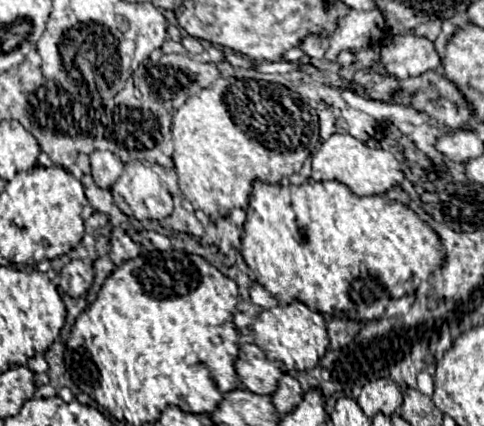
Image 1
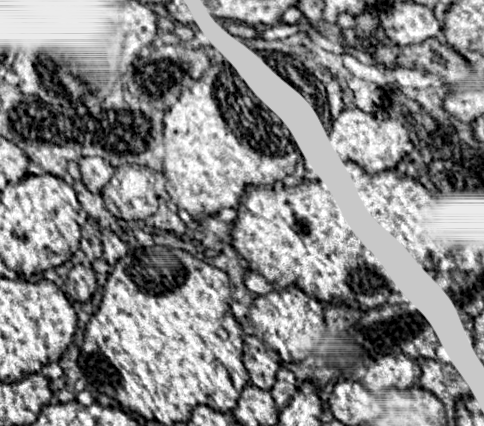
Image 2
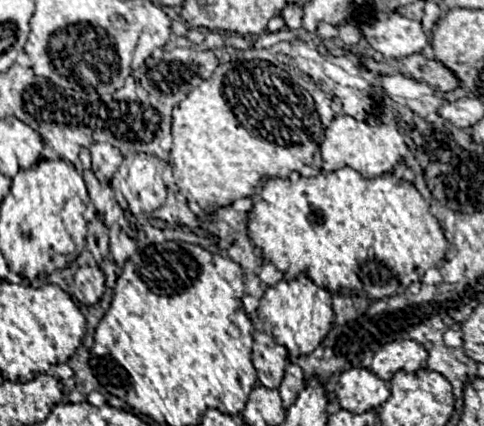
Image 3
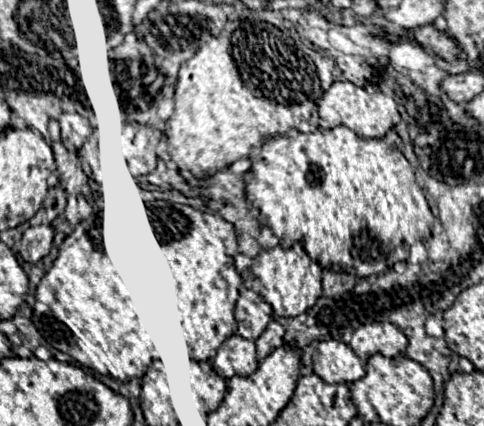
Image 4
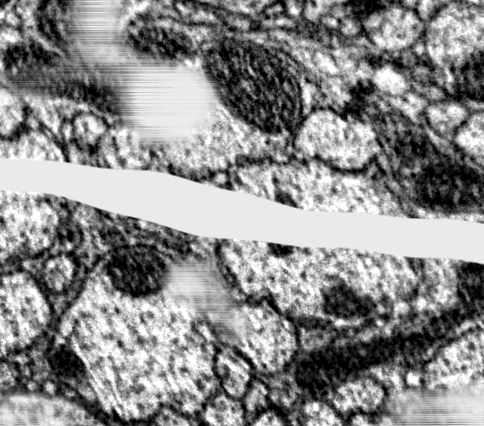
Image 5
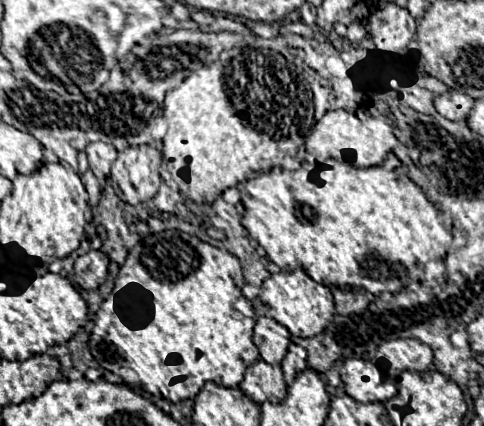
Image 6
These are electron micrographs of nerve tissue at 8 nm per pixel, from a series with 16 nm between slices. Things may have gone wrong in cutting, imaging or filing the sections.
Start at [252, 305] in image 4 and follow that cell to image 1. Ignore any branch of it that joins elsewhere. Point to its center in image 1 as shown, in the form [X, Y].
[262, 372]

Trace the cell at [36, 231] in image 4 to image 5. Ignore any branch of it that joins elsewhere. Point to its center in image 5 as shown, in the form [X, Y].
[60, 271]

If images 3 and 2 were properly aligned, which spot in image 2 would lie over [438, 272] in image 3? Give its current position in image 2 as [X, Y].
[453, 259]

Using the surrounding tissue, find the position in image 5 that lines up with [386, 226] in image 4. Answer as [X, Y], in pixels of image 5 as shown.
[364, 284]

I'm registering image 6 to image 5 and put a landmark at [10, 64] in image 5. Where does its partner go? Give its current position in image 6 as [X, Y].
[11, 106]

